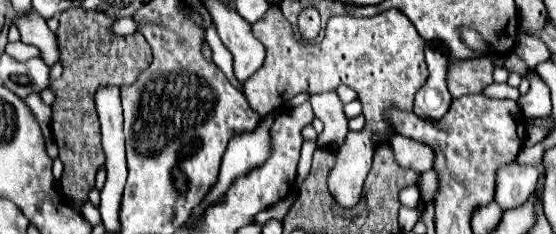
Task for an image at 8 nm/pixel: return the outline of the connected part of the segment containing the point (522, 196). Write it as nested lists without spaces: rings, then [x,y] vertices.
[[[511,163],[503,169],[499,169],[495,201],[503,209],[523,205],[529,199],[529,195],[535,191],[537,179],[539,179],[539,171],[531,165]]]

